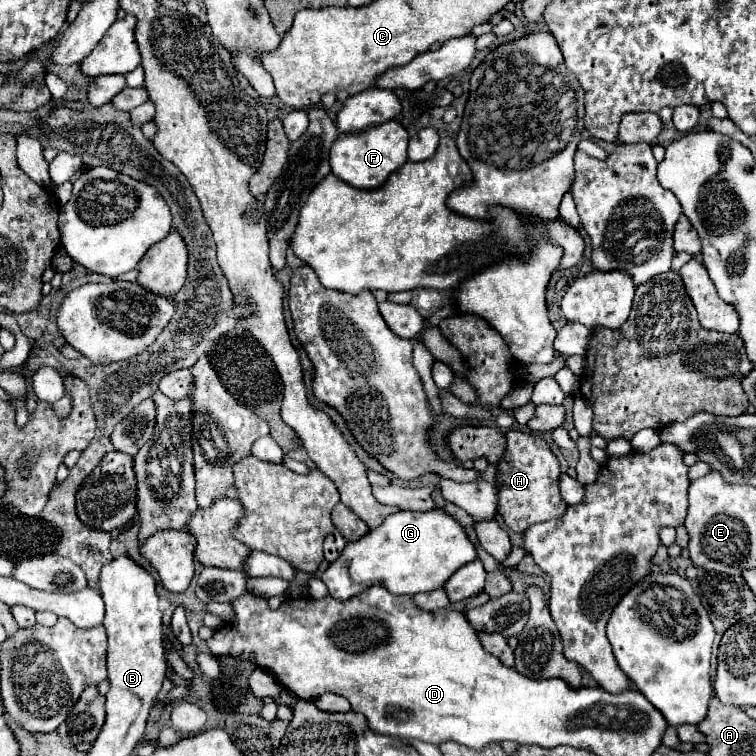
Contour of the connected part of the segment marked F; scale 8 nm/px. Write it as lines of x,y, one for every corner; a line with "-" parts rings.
386,121
384,125
374,125
372,129
364,129
364,133
350,133
350,137
336,137
330,149
330,167
332,173
356,189
376,189
380,187
388,175
400,169
408,157
408,133
396,121

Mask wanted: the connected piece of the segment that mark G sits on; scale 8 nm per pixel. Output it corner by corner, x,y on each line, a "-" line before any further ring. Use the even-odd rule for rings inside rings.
396,511
376,529
370,529
360,541
346,543
340,557
324,571
322,581
328,593
340,601
368,589
376,581
392,595
416,595
422,591
440,589
450,575
462,565
476,559
476,547
464,529
444,511

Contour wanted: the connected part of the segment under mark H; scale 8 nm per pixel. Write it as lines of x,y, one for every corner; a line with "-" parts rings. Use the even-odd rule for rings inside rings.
508,431
506,433
508,447
504,457
498,461
498,513
502,515
504,523
516,531
524,533
530,525
542,523
554,517
562,517
564,509
568,507
560,495
560,461
552,453
550,445
534,435
524,431

